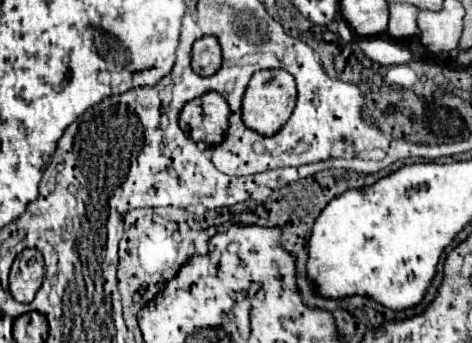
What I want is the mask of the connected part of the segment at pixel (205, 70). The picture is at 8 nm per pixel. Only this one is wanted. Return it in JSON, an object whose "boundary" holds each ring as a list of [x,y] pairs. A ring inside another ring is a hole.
{"boundary":[[[203,36],[195,40],[191,48],[191,68],[199,76],[215,74],[215,70],[219,70],[219,62],[221,62],[221,50],[217,38]]]}

